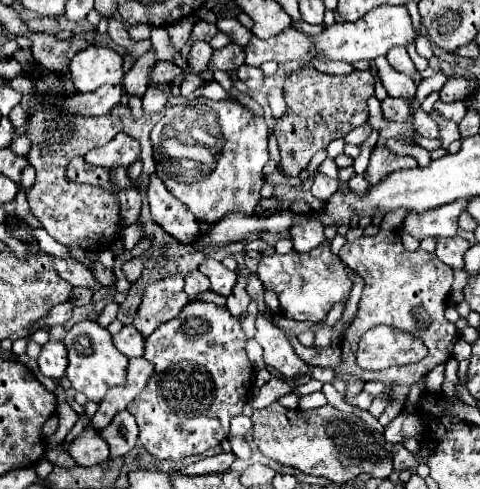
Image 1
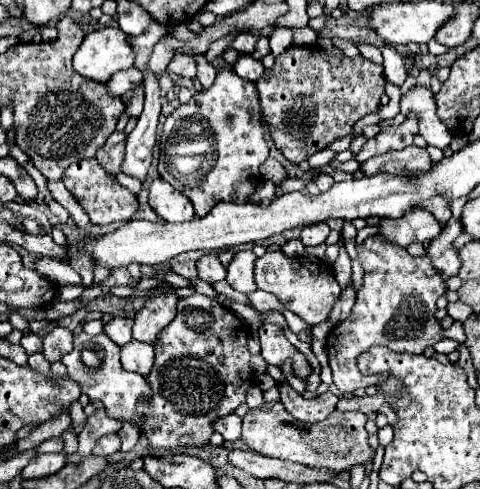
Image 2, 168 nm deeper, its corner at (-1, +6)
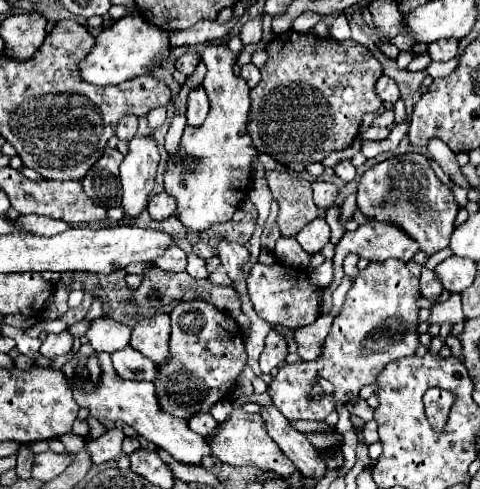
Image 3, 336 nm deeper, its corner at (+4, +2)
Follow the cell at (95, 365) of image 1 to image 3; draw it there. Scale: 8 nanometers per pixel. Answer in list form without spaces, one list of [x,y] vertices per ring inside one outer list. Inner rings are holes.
[[[82,344],[80,350],[60,368],[66,376],[66,380],[72,384],[72,390],[74,390],[74,398],[78,402],[78,406],[82,408],[88,408],[90,414],[100,420],[100,422],[106,422],[106,420],[122,420],[124,424],[132,426],[142,438],[154,442],[158,448],[164,448],[170,452],[170,456],[174,460],[178,460],[180,464],[190,464],[190,466],[200,466],[202,464],[202,458],[210,454],[210,448],[208,448],[208,442],[204,440],[204,436],[192,432],[188,428],[188,422],[172,416],[172,414],[164,414],[160,404],[158,404],[158,398],[156,398],[156,388],[152,382],[134,382],[134,380],[122,380],[116,370],[112,368],[112,360],[110,360],[110,354],[108,352],[96,352],[90,344]],[[90,356],[96,356],[100,360],[100,368],[102,368],[102,376],[100,376],[100,382],[96,386],[94,392],[84,392],[78,384],[76,384],[76,370],[78,366],[82,366],[86,362],[86,358]]]

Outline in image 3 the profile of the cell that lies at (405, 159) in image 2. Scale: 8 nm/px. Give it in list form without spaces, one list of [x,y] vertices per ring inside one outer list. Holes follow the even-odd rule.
[[[418,152],[394,156],[366,170],[358,184],[358,208],[370,220],[390,222],[408,232],[428,256],[448,246],[460,210],[452,190],[438,180],[430,160]]]

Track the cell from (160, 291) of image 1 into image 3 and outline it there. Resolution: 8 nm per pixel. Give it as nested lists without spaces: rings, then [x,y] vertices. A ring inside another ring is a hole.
[[[156,314],[138,322],[132,328],[130,346],[142,352],[146,358],[162,366],[168,362],[168,340],[170,340],[170,318],[168,314]]]

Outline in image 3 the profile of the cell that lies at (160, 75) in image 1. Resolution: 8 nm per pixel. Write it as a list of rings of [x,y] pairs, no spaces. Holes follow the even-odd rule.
[[[186,52],[186,54],[182,54],[178,60],[176,60],[176,70],[180,70],[182,74],[192,74],[194,72],[194,68],[198,66],[198,62],[200,62],[200,54],[196,54],[196,52]]]

